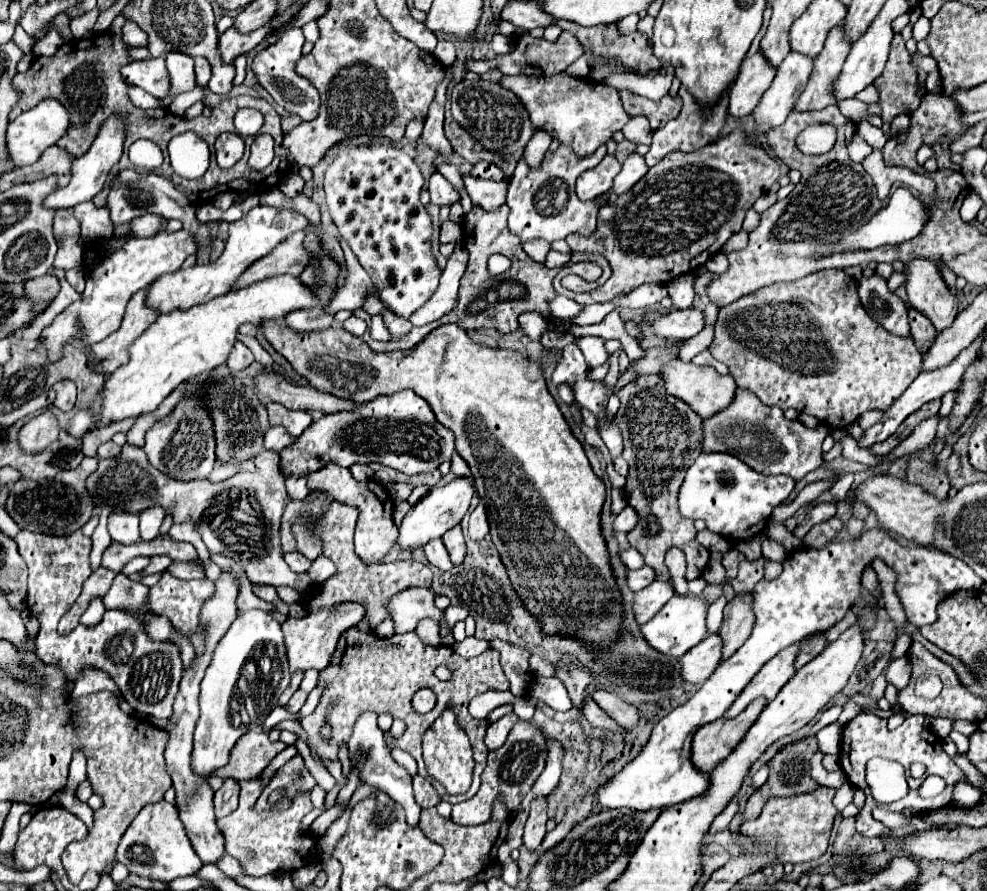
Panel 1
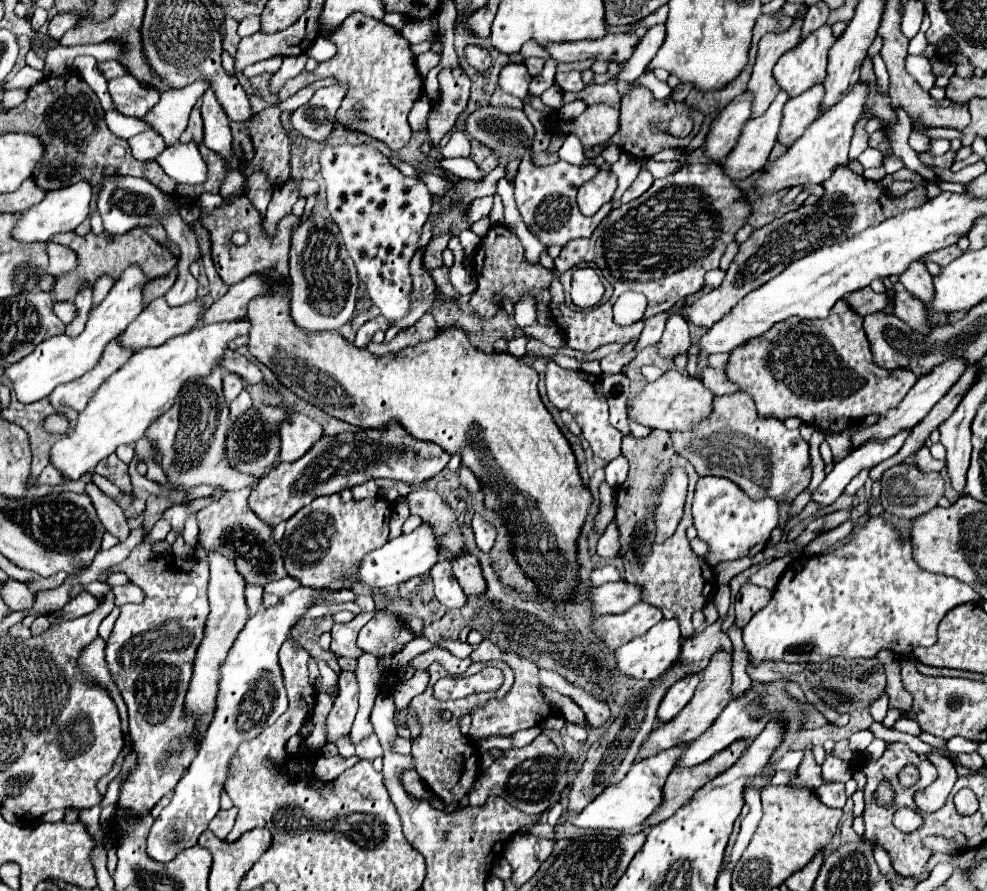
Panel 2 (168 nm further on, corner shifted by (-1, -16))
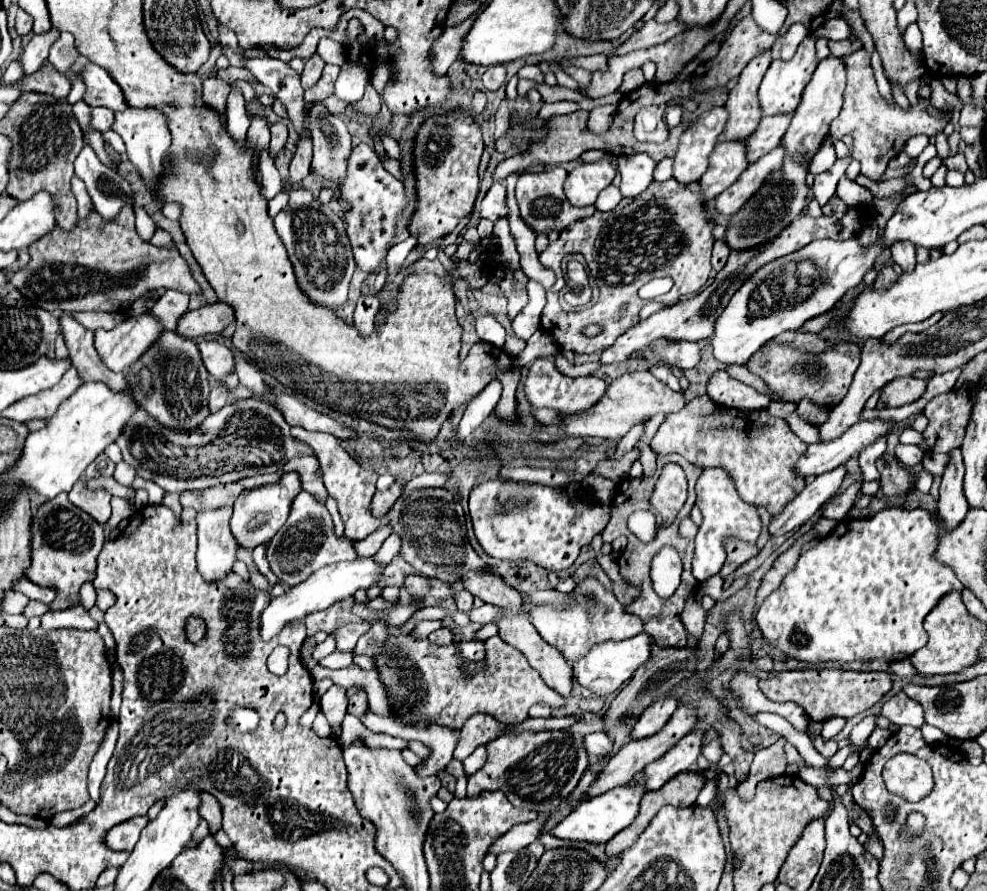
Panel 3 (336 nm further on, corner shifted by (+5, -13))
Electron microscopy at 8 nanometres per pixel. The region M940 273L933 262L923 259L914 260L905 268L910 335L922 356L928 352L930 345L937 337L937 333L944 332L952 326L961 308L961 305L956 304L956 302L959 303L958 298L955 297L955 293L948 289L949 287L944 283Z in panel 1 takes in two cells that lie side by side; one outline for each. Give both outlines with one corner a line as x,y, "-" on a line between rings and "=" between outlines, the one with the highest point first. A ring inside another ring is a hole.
923,259
914,260
905,268
907,305
926,316
937,333
952,326
961,308
940,273
933,262
=
913,308
908,309
908,318
911,338
920,355
923,356
937,337
937,330
926,316

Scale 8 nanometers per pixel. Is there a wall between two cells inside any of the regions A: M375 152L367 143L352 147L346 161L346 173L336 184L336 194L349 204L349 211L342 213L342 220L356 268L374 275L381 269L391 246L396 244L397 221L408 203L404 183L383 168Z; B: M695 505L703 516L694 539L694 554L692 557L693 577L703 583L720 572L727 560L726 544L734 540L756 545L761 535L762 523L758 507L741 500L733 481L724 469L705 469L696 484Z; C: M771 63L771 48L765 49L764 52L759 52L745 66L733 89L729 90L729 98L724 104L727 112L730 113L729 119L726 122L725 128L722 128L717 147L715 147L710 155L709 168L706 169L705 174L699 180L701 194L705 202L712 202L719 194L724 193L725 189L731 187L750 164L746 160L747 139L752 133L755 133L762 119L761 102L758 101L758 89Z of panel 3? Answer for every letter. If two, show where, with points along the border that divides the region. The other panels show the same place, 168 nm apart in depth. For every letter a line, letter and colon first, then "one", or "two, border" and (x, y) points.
A: one
B: one
C: two, border (746, 139), (732, 140), (718, 142)

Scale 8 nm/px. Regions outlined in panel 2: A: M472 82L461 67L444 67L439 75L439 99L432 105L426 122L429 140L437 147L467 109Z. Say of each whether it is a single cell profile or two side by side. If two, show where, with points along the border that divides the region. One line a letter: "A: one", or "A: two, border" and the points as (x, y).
A: one

